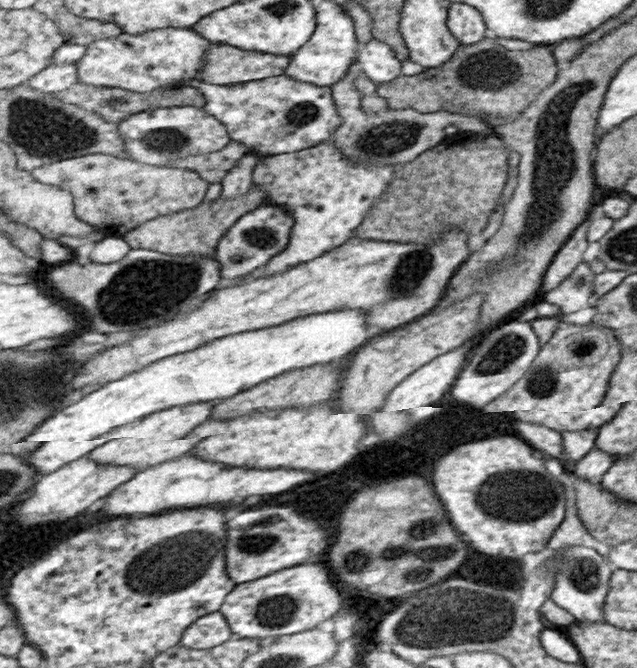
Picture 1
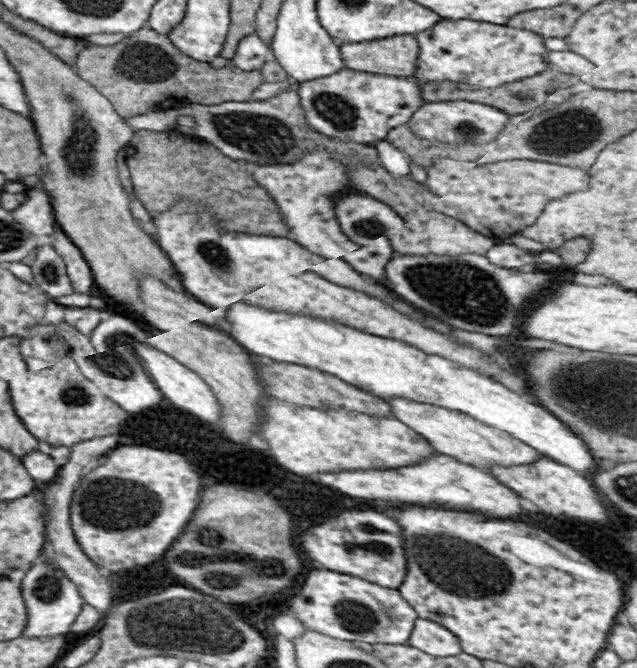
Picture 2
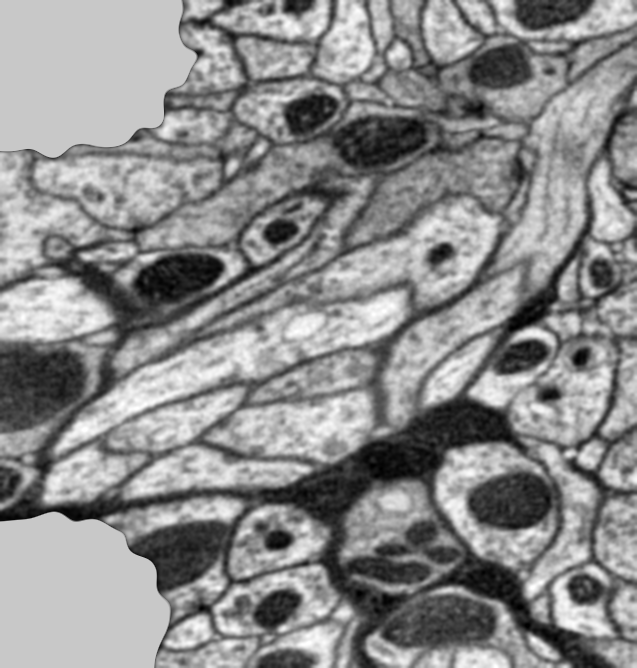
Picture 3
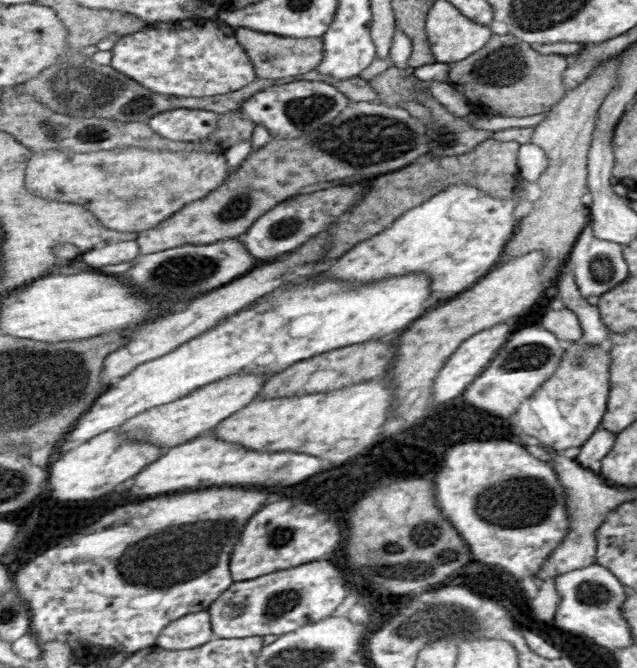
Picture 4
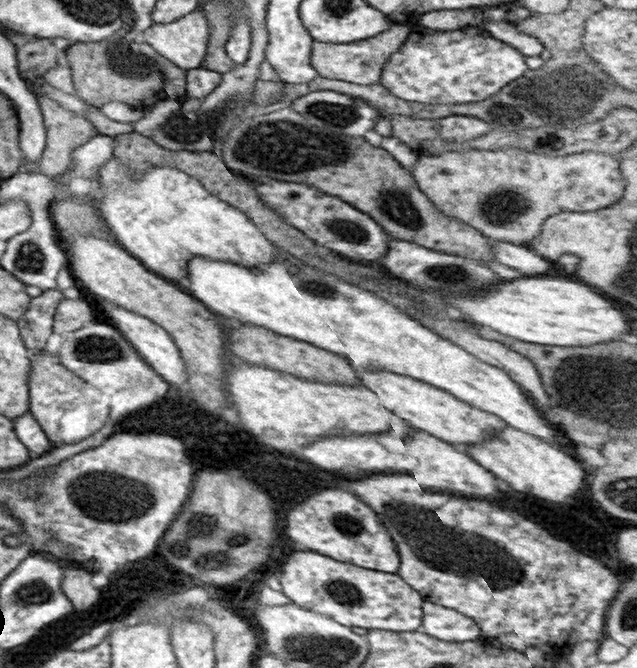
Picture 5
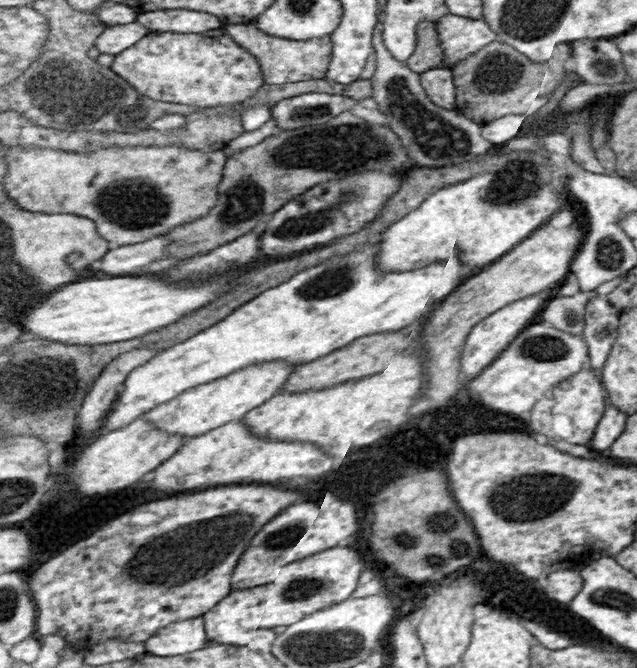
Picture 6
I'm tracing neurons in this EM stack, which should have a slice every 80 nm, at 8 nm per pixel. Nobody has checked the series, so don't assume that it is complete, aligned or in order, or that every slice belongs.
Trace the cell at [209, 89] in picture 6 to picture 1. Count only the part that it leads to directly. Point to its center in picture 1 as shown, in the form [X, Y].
[169, 57]

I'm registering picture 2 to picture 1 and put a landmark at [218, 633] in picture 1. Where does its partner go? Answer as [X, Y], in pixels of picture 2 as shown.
[421, 641]

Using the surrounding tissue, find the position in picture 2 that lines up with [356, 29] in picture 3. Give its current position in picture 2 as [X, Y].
[290, 23]

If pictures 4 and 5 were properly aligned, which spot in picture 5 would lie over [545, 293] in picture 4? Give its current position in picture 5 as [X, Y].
[86, 286]

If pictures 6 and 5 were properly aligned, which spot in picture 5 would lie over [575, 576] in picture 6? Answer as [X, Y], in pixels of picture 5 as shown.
[60, 577]

